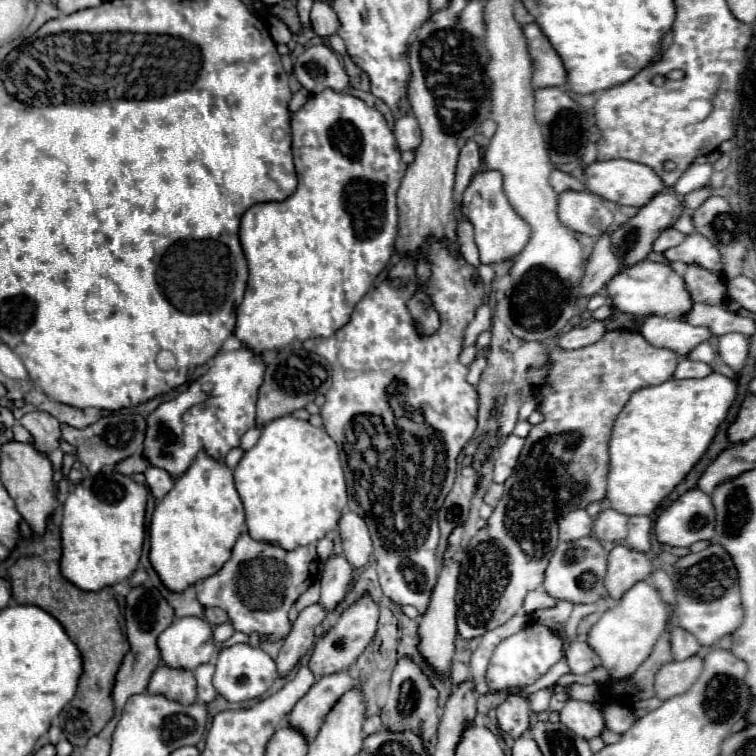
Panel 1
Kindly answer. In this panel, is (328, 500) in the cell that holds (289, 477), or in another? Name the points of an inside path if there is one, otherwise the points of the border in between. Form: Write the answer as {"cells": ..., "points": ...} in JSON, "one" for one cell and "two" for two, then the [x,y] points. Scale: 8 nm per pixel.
{"cells":"one","points":[[304,479]]}

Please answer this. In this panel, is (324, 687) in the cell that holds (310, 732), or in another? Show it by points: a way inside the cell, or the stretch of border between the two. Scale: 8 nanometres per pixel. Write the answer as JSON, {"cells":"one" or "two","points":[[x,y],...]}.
{"cells":"one","points":[[310,728]]}

